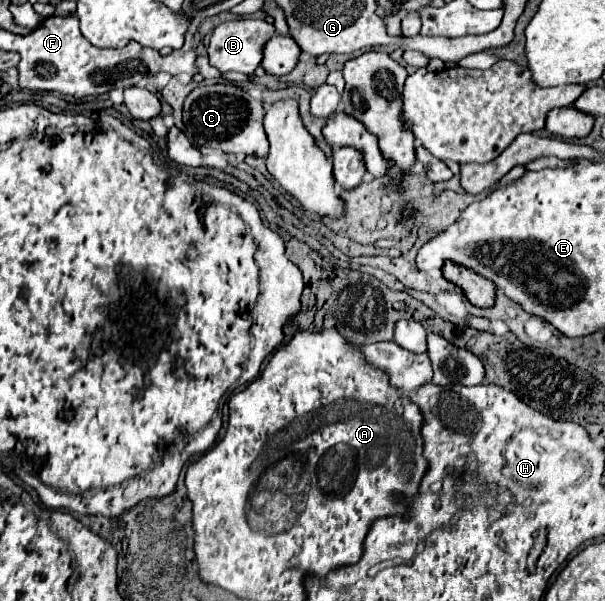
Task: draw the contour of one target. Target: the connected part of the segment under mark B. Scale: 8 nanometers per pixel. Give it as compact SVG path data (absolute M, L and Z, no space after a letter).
M241 18L233 22L219 24L209 42L209 64L217 70L235 70L243 74L253 74L263 58L263 44L275 34L275 26L265 20L255 18Z

